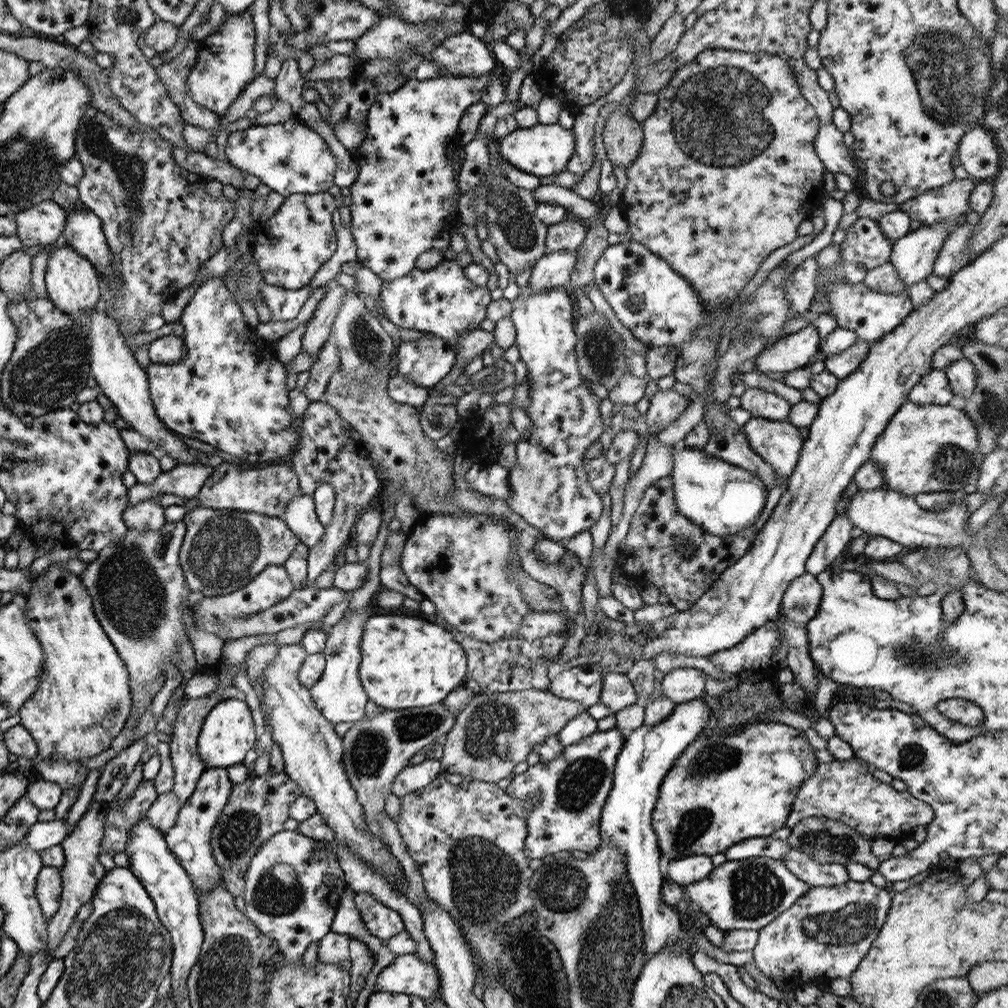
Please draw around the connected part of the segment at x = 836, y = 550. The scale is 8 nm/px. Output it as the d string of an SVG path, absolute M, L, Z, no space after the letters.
M837 515L831 520L821 538L815 542L811 554L807 556L804 572L816 576L839 561L839 554L847 549L852 540L851 529L853 527L854 524L847 519L847 515Z

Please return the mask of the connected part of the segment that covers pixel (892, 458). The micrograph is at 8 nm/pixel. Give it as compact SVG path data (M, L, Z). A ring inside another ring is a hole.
M905 401L891 415L887 426L872 444L869 458L877 470L883 474L883 486L901 492L900 494L915 497L927 492L953 492L970 490L977 481L982 457L977 450L977 430L963 410L945 404L917 405Z

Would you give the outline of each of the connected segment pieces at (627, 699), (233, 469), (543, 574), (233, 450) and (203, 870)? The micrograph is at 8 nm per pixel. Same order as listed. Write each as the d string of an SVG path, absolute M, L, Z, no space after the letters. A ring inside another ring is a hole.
M609 672L609 674L603 675L601 682L599 703L610 708L612 715L626 706L639 702L635 689L631 687L631 681L624 674Z
M222 461L213 467L211 476L203 482L193 503L203 508L235 509L241 512L255 512L265 516L281 516L287 501L299 495L298 480L291 468L283 463L265 468L241 469L235 464Z
M529 550L520 566L537 582L543 583L547 588L554 588L560 598L560 606L575 616L581 610L581 586L583 580L583 566L575 554L566 551L557 562L543 564L535 558L533 550Z
M205 276L197 282L197 290L191 296L188 303L184 306L180 315L179 322L183 325L183 333L181 338L184 340L185 347L187 348L186 356L177 363L173 364L153 364L149 363L145 368L146 379L148 382L148 392L155 411L155 416L159 418L166 428L175 431L183 436L194 438L209 444L216 449L216 452L227 452L229 456L235 458L243 458L245 462L251 464L263 462L265 460L271 461L273 458L285 456L292 452L293 448L298 441L298 423L299 418L295 418L291 414L291 406L289 406L288 390L285 384L286 370L284 365L278 362L273 343L262 340L255 333L255 329L249 327L243 322L243 315L237 303L233 301L226 287L223 285L222 278L219 276Z
M206 768L199 775L193 794L187 798L187 802L183 806L180 806L175 825L164 835L167 848L177 858L179 866L183 867L189 875L195 894L197 894L197 900L203 893L213 889L215 883L221 880L219 866L215 864L213 854L211 854L210 833L221 814L221 809L227 803L231 787L225 769Z

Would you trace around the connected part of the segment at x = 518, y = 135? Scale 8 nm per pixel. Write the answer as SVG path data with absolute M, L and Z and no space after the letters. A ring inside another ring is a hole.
M534 124L517 128L497 141L499 155L513 167L536 177L549 176L566 170L567 160L575 150L575 135L571 129L555 124Z

